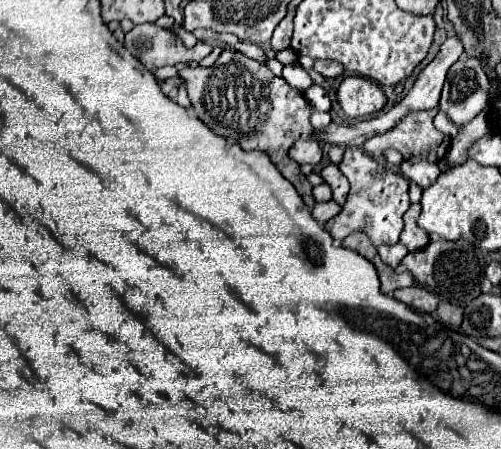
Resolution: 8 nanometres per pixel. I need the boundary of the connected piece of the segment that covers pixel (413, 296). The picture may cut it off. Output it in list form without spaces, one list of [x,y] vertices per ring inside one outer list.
[[[412,285],[406,289],[396,289],[394,297],[402,303],[406,303],[408,307],[414,307],[418,311],[426,311],[426,313],[434,313],[438,307],[438,297],[434,293],[430,293],[428,289],[420,287],[420,285]]]

